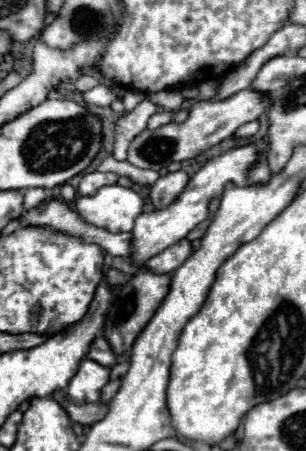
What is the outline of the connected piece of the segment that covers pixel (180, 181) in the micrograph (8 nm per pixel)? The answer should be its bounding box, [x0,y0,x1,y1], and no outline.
[150,170,188,210]

